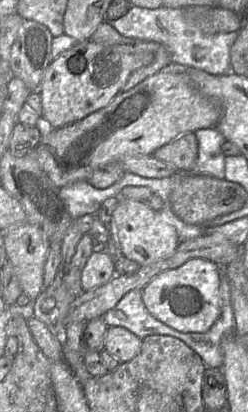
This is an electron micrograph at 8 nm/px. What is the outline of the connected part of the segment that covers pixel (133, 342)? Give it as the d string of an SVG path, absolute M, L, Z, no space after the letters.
M111 326L106 331L104 345L108 353L124 363L140 353L142 339L124 327Z

